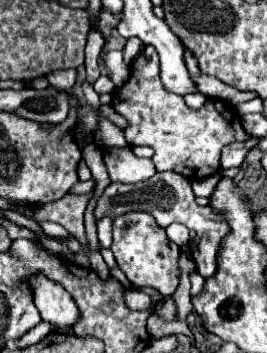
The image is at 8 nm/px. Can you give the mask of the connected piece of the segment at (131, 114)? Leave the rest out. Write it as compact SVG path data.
M149 45L143 47L131 63L131 75L127 83L113 93L111 105L127 119L123 133L129 145L153 147L157 171L175 171L191 181L205 179L219 171L219 153L227 143L249 139L237 109L229 103L209 97L201 109L191 109L181 95L165 91L159 77L159 55Z

